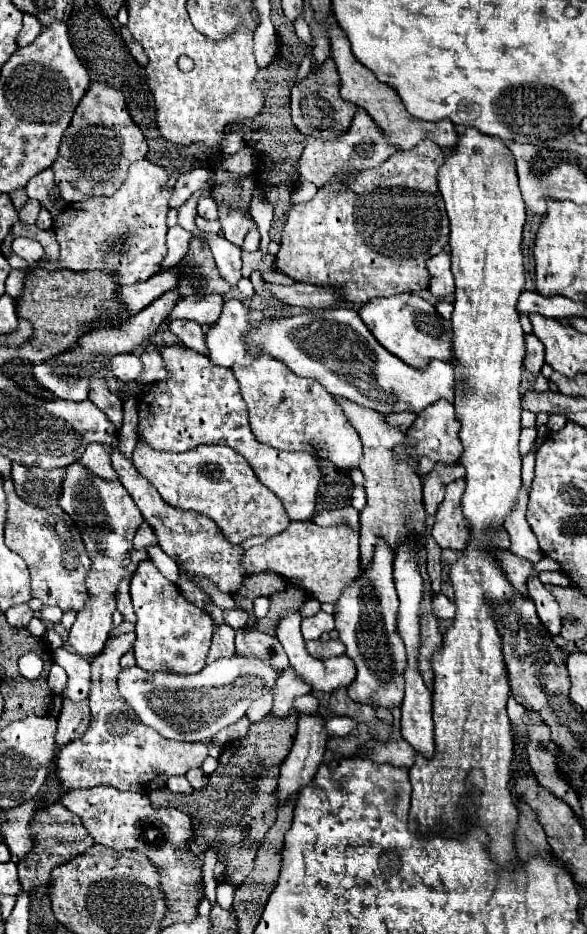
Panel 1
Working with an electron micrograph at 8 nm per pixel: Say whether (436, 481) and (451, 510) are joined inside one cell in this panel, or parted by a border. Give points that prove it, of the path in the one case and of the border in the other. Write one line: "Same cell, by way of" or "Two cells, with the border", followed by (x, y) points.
Two cells, with the border (435, 515), (437, 513), (437, 510), (441, 507), (441, 504), (443, 503), (447, 486), (455, 482), (455, 480), (465, 477)

